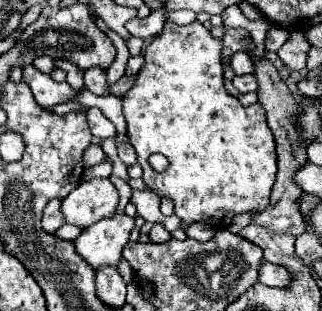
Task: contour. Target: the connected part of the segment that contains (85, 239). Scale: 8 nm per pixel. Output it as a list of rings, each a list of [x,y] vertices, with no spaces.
[[[122,214],[100,220],[86,228],[76,240],[76,252],[92,266],[92,270],[104,266],[118,266],[122,258],[122,248],[128,244],[130,230],[134,228],[134,218]]]

